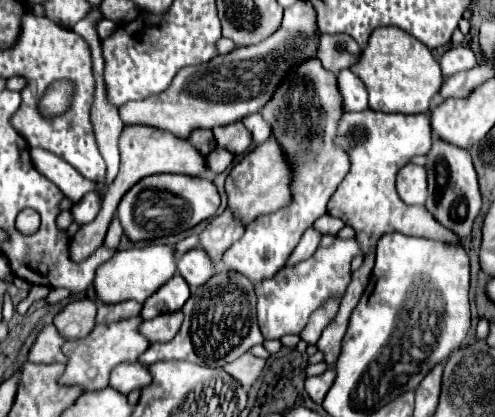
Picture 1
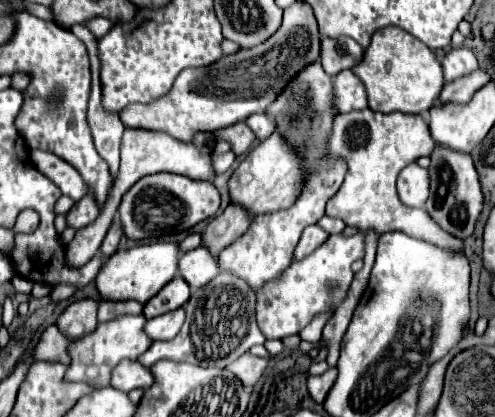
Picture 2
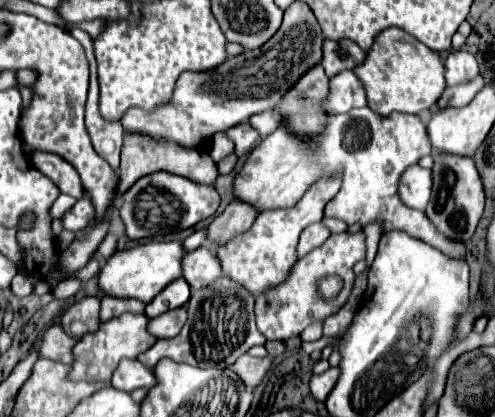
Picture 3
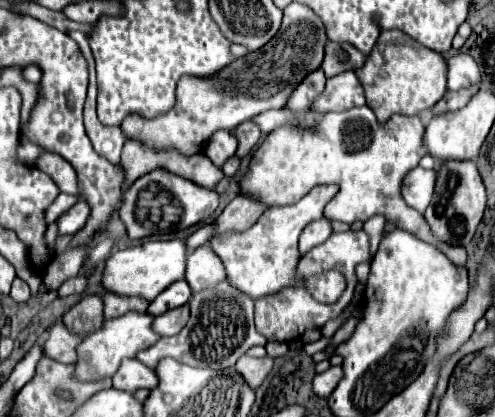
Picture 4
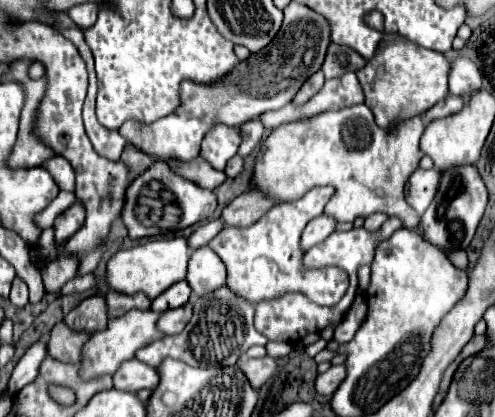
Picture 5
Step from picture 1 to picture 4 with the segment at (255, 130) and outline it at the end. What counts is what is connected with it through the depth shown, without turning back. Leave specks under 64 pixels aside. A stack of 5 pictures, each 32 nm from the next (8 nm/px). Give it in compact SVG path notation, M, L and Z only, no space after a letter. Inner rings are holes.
M282 108L282 110L266 110L266 112L252 118L252 122L258 124L262 136L274 132L278 126L284 126L288 122L292 124L292 120L294 120L294 114L286 112L286 108Z

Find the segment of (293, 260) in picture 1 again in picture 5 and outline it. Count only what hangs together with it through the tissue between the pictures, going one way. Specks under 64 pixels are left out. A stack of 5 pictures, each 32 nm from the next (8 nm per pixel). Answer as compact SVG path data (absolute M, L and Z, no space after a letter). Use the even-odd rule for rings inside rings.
M324 214L318 216L316 220L308 222L308 226L306 226L304 232L302 232L302 240L300 240L302 250L306 252L306 250L310 250L312 246L324 242L324 240L334 232L334 228L336 228L336 220L332 220L330 216L324 216Z

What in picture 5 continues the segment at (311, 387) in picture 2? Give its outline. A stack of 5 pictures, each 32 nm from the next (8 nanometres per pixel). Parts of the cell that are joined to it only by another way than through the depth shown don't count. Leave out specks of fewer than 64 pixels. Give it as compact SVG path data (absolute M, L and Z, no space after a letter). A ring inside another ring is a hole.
M332 366L330 370L326 370L324 374L318 374L316 378L316 392L322 396L332 396L336 392L336 388L340 386L340 382L344 380L346 368L344 366Z

